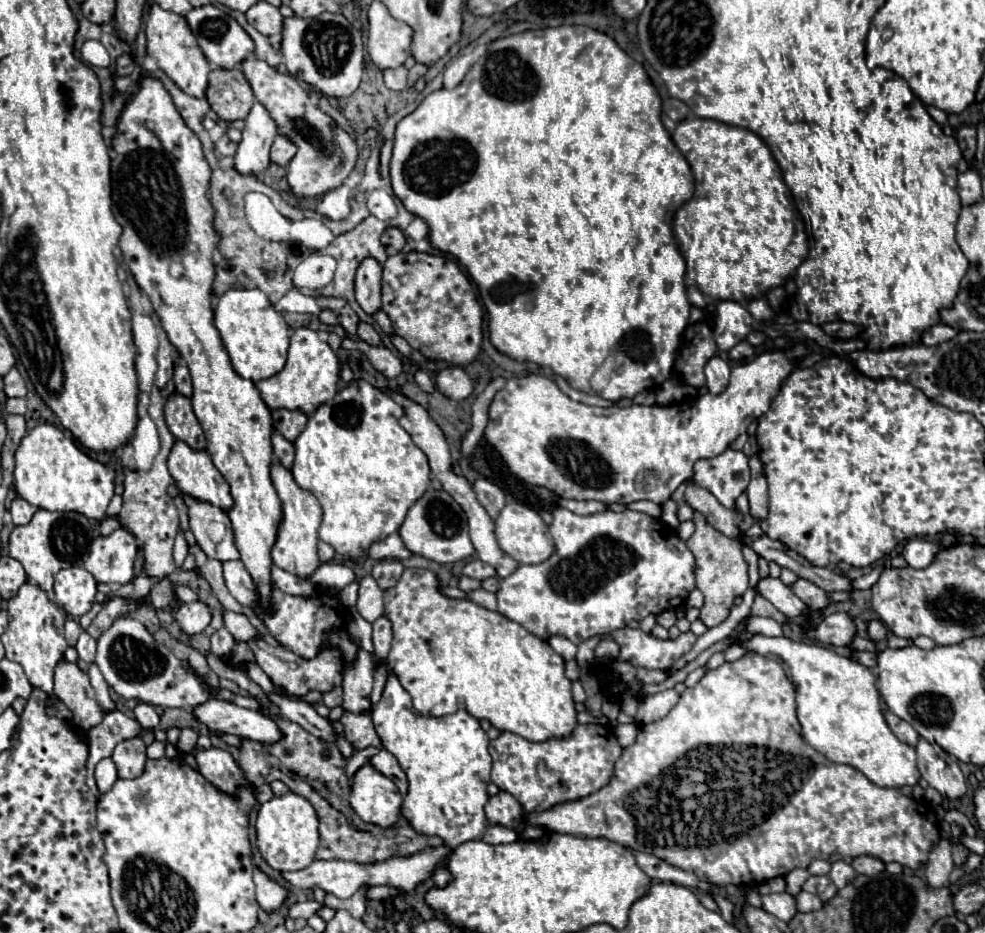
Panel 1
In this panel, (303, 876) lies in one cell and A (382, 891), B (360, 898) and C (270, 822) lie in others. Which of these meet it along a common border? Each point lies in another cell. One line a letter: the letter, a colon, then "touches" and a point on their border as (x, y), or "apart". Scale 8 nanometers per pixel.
A: touches (389, 885)
B: touches (356, 891)
C: touches (299, 868)

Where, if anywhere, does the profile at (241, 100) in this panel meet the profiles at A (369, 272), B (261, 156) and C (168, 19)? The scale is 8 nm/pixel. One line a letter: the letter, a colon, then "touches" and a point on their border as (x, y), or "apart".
A: apart
B: touches (248, 111)
C: touches (207, 83)

